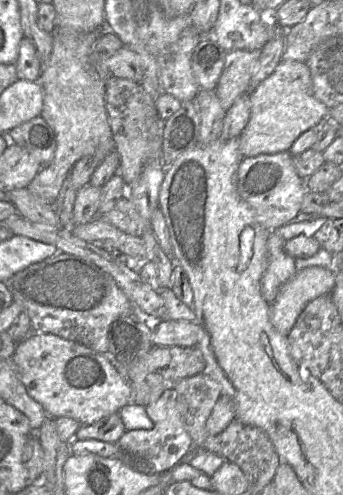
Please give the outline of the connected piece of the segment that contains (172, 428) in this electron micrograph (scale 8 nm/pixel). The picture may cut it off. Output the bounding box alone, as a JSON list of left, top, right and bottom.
[118,390,194,474]

